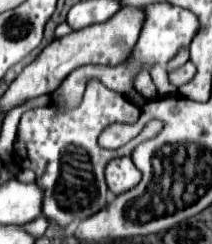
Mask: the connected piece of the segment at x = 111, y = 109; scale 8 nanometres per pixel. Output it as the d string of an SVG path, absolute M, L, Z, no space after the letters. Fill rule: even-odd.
M90 79L86 83L84 99L80 107L74 111L56 111L52 107L38 107L30 109L22 115L20 125L18 125L18 135L16 135L16 161L26 163L30 169L36 173L36 183L44 189L44 207L42 213L58 225L70 225L76 219L86 219L100 211L108 203L108 187L104 181L104 167L110 159L130 155L132 149L142 141L142 139L132 139L130 143L118 147L118 149L102 149L98 145L98 135L112 123L136 123L138 121L138 107L130 103L126 97L106 89L98 79Z

